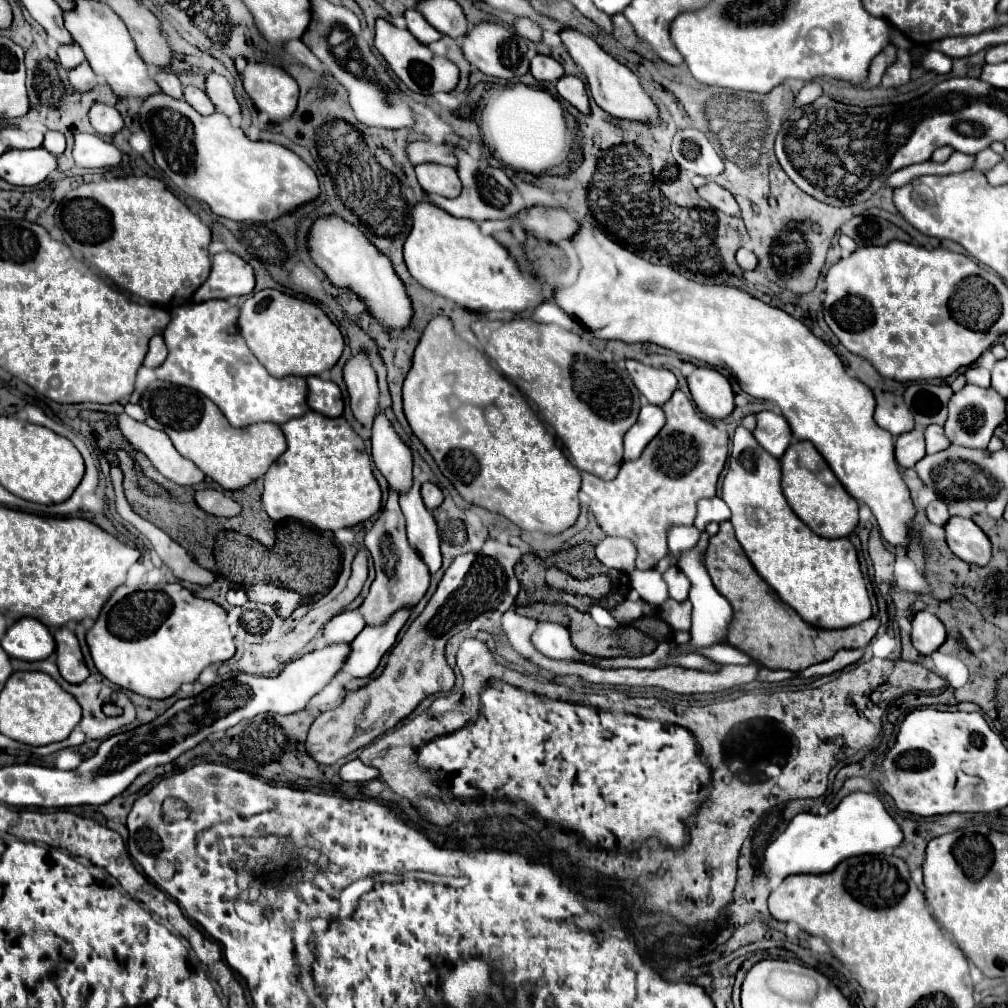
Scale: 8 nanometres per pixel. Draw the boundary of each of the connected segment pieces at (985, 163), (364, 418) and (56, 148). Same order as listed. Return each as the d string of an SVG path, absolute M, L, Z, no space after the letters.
M986 148L982 152L976 154L976 162L974 162L974 170L980 170L980 172L988 172L990 168L994 168L1000 160L1004 160L1004 156L996 154L994 150Z
M358 354L350 358L344 366L344 382L348 386L350 394L350 408L354 412L354 418L366 426L372 428L374 418L378 416L378 384L376 384L376 372L368 362L366 354Z
M48 130L44 138L44 148L48 148L48 152L52 154L62 154L66 150L66 136L62 132Z

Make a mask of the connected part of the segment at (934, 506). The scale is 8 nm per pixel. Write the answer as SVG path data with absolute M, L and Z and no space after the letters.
M934 500L932 504L928 504L926 514L928 514L928 520L930 520L932 524L936 524L936 526L944 526L944 524L948 522L948 518L950 518L948 506L946 506L942 500Z

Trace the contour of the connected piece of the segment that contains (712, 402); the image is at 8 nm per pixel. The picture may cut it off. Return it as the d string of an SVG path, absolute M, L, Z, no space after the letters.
M698 366L688 376L692 400L708 418L726 418L734 410L734 392L728 376L714 368Z

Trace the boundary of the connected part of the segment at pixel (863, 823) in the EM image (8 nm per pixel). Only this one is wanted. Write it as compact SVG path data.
M852 792L826 816L800 812L792 818L788 828L766 846L760 872L776 888L792 874L826 874L836 864L852 856L882 854L902 844L904 834L900 824L888 814L884 802L874 792Z

